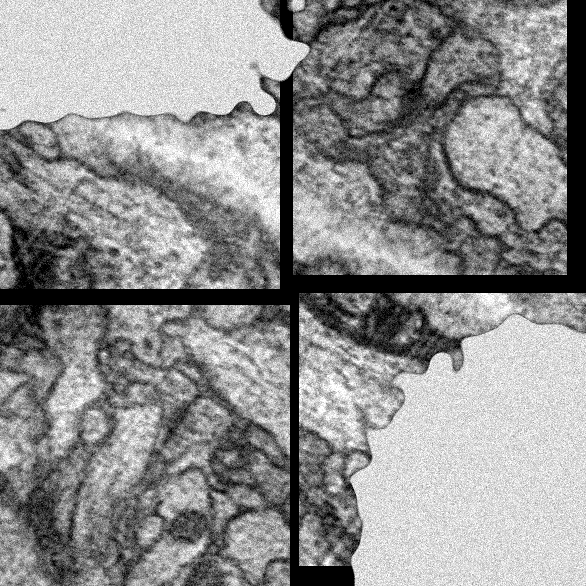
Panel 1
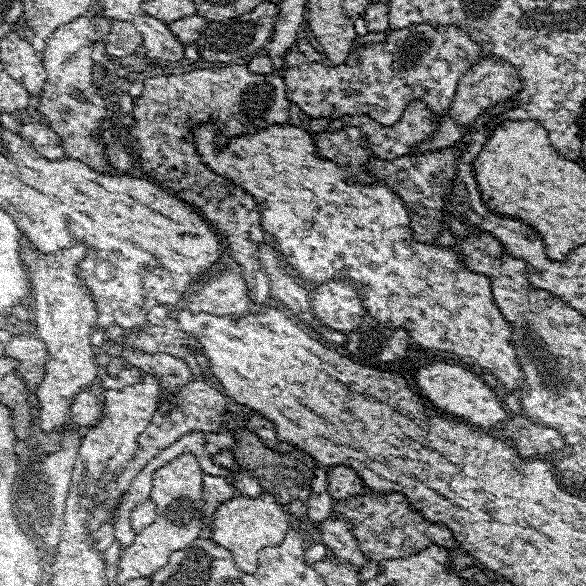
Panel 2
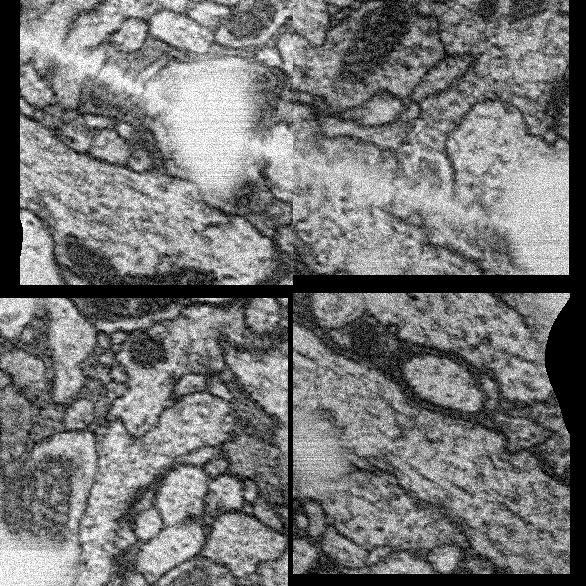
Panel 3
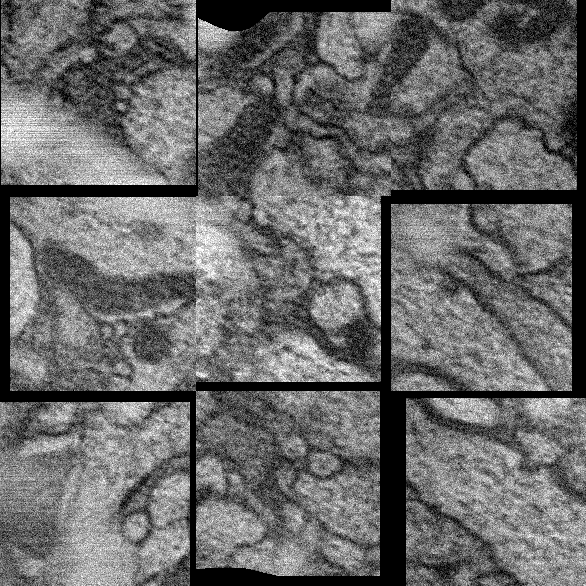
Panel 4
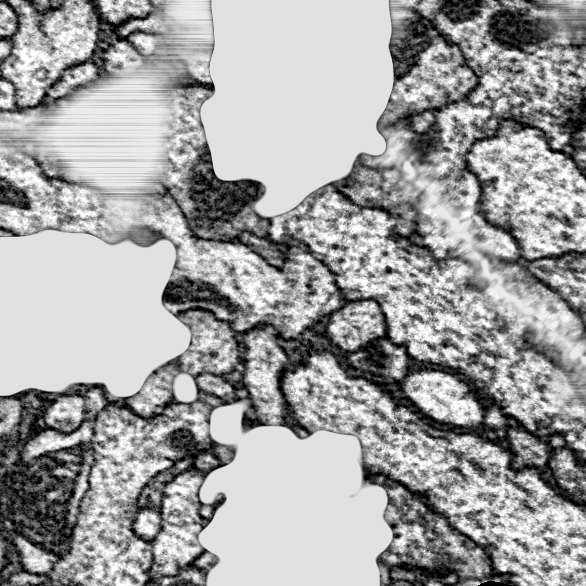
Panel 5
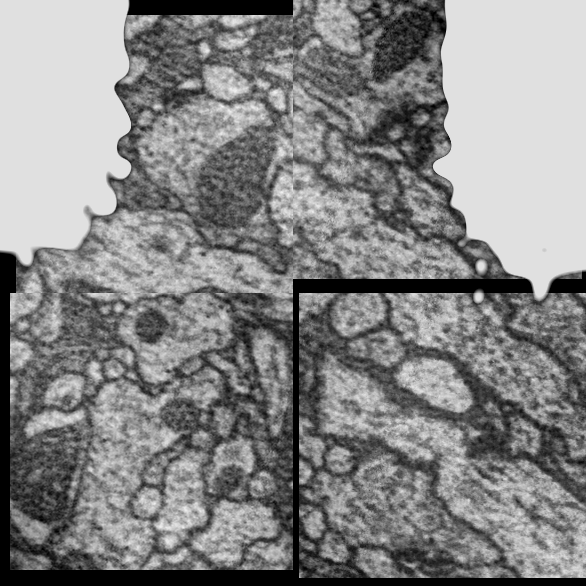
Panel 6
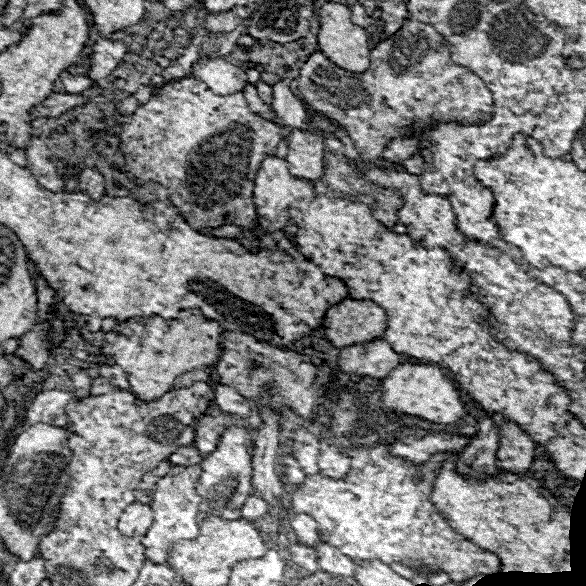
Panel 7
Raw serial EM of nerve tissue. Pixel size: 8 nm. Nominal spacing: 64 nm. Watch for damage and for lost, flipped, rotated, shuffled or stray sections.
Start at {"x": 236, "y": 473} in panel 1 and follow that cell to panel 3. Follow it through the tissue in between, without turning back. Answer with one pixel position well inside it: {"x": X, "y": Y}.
{"x": 218, "y": 467}

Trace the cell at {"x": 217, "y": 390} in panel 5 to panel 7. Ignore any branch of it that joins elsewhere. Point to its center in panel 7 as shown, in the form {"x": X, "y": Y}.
{"x": 228, "y": 400}

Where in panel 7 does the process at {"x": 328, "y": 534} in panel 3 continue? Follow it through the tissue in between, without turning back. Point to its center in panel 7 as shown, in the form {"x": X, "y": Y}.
{"x": 378, "y": 578}

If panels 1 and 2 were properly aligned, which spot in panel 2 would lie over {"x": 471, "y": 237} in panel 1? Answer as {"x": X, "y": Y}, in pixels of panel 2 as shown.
{"x": 500, "y": 260}

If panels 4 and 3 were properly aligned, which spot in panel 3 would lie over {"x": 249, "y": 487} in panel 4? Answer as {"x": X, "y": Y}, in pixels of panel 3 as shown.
{"x": 266, "y": 505}

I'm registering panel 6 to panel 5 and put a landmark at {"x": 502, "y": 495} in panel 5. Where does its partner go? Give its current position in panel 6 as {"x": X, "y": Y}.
{"x": 501, "y": 480}

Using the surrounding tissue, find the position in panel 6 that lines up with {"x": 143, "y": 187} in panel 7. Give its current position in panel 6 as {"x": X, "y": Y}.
{"x": 159, "y": 201}

